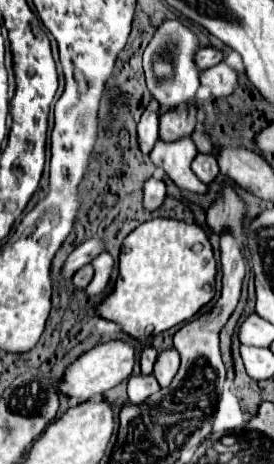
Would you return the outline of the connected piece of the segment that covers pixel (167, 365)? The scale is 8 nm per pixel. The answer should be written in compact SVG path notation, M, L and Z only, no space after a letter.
M167 348L157 356L153 366L153 376L157 378L161 388L167 388L179 370L179 354L175 348Z

